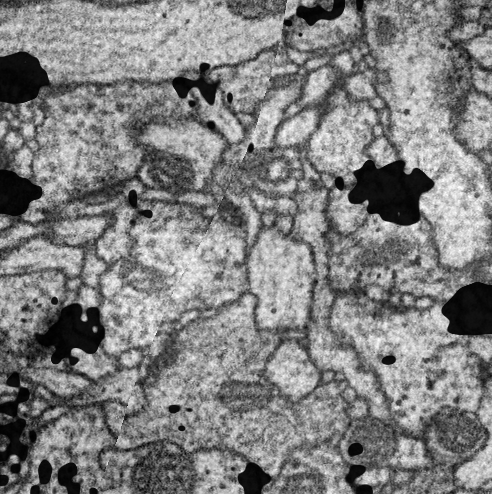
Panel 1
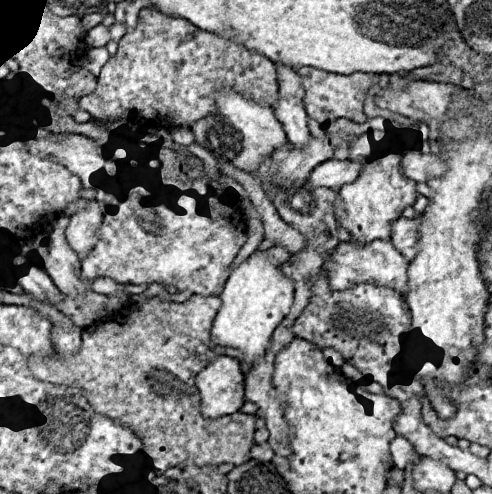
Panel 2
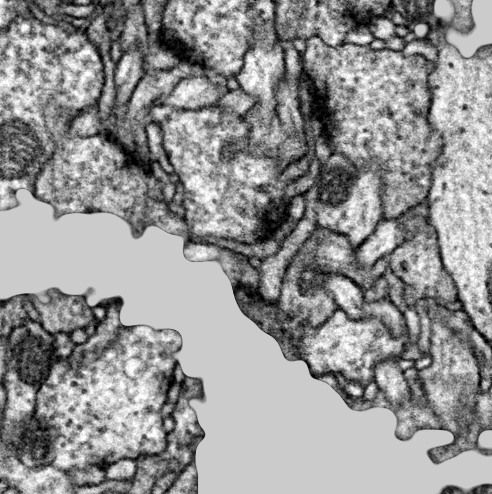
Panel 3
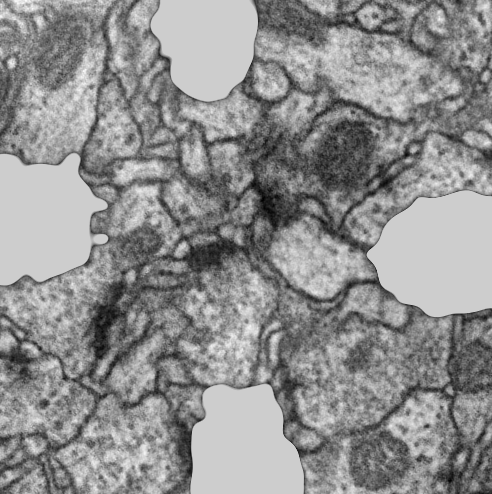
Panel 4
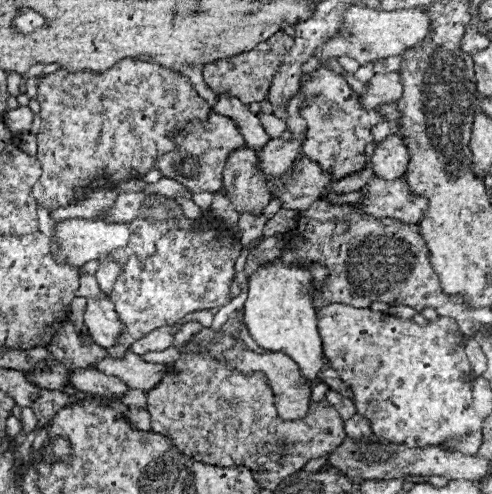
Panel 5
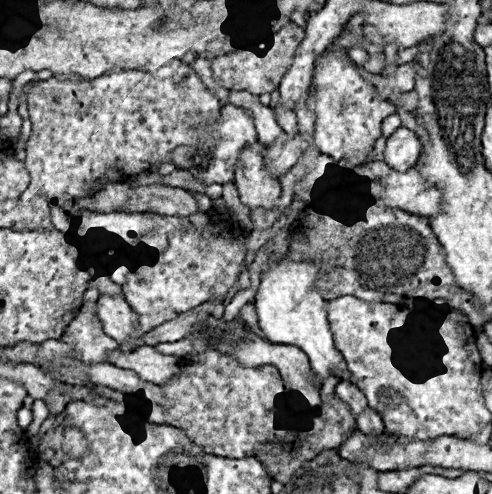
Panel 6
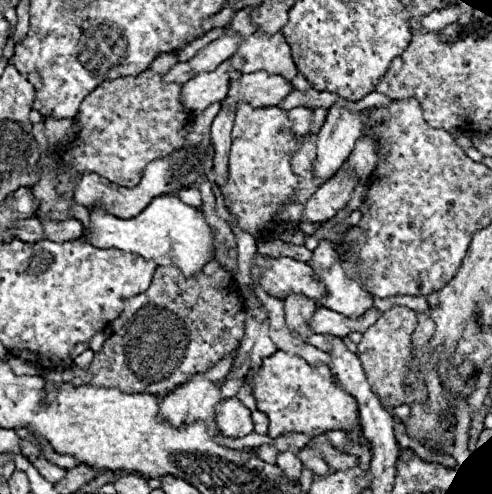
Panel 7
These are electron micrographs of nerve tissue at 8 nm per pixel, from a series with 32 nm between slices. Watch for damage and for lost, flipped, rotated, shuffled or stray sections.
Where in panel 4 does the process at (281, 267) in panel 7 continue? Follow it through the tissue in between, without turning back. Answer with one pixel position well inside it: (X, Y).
(186, 202)

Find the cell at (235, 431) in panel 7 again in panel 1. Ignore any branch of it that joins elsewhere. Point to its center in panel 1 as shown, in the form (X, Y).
(382, 151)

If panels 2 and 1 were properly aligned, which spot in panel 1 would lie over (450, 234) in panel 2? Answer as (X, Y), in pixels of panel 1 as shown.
(425, 131)

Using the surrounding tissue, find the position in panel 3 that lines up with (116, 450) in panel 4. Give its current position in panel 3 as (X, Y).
(233, 7)

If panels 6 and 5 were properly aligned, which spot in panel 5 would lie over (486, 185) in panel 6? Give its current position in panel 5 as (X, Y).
(475, 193)

